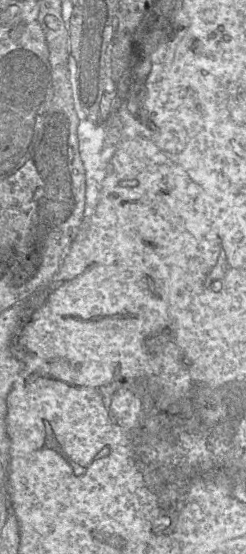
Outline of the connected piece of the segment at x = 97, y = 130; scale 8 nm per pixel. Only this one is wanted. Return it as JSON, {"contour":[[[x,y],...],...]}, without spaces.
{"contour":[[[76,103],[75,109],[79,118],[79,124],[77,128],[79,152],[86,175],[86,206],[89,208],[95,208],[102,188],[101,183],[103,178],[106,176],[106,168],[108,166],[108,164],[103,161],[102,154],[103,148],[106,147],[108,129],[106,129],[105,124],[97,124],[87,118],[81,106],[76,105]]]}

